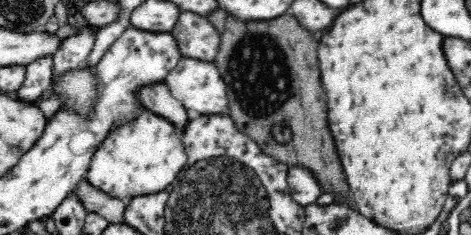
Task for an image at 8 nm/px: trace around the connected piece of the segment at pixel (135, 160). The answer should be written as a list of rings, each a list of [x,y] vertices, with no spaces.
[[[146,111],[102,141],[85,179],[109,198],[128,202],[137,197],[163,192],[186,164],[187,153],[182,131],[168,120]]]

